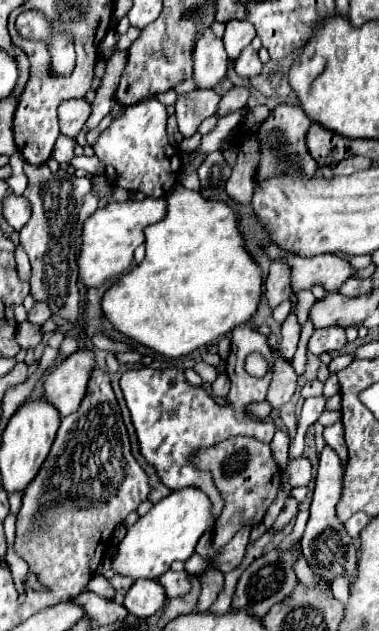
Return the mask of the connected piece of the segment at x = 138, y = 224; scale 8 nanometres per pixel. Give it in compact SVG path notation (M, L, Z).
M145 197L141 201L123 201L107 203L103 209L97 209L83 227L83 247L79 253L79 279L87 287L99 287L103 281L125 273L133 263L133 251L145 241L143 229L151 223L157 223L167 215L165 197Z

